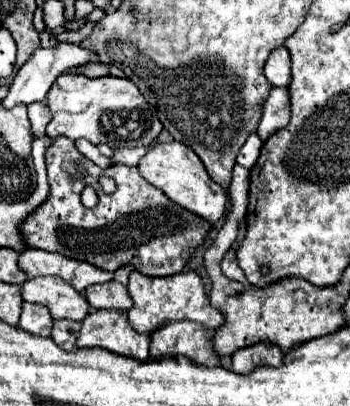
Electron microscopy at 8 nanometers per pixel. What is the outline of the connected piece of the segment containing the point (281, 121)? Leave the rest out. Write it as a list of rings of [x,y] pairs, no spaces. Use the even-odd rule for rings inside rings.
[[[271,87],[269,97],[263,101],[263,115],[259,121],[259,135],[263,141],[277,129],[283,129],[291,117],[287,87]]]

